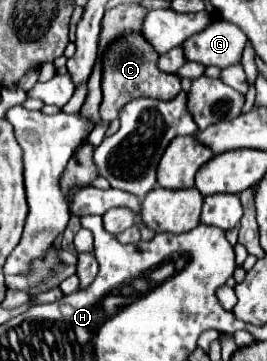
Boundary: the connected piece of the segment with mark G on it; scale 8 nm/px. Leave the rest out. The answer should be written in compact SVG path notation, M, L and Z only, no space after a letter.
M214 20L200 34L194 34L182 44L184 58L188 62L218 66L222 70L240 62L246 40L246 34L236 24Z

